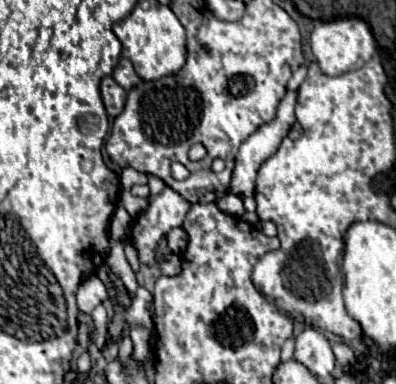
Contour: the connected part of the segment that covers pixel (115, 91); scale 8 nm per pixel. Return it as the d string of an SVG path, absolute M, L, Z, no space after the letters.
M103 77L99 91L101 91L101 99L103 99L107 115L109 117L117 117L123 111L123 107L125 107L127 91L123 87L119 87L111 77Z

